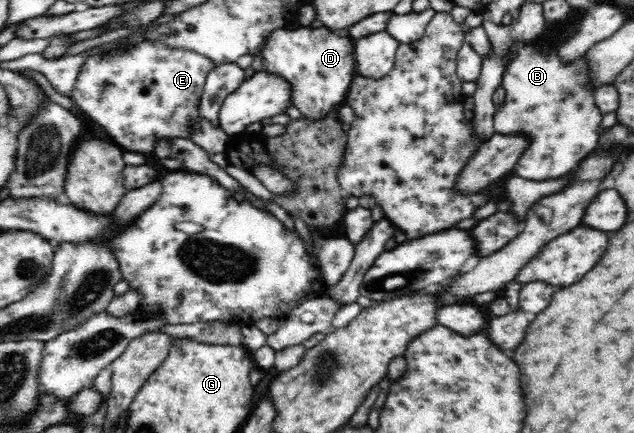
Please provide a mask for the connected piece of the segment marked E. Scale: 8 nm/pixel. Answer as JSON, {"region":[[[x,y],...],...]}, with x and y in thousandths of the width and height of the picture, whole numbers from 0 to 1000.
{"region":[[[226,95],[192,109],[178,122],[140,132],[117,192],[112,229],[137,273],[162,293],[172,316],[197,349],[241,358],[244,330],[254,321],[298,319],[301,284],[306,284],[311,270],[317,270],[314,242],[323,178],[341,159],[342,150],[345,148],[308,118]]]}

